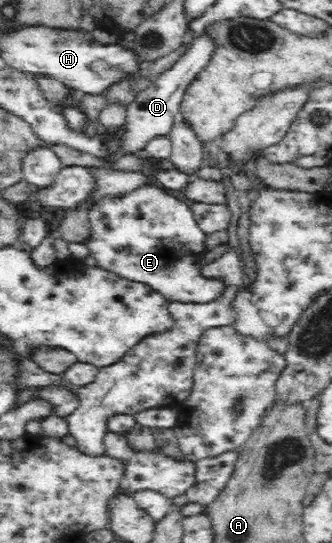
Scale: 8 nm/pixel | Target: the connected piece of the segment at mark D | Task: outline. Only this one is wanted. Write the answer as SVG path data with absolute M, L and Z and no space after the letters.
M199 35L193 44L178 58L172 69L159 75L143 92L127 104L127 116L124 123L125 133L122 138L124 153L143 153L146 141L156 135L167 135L172 123L180 116L181 103L187 87L192 83L197 73L208 63L211 43L204 35Z

